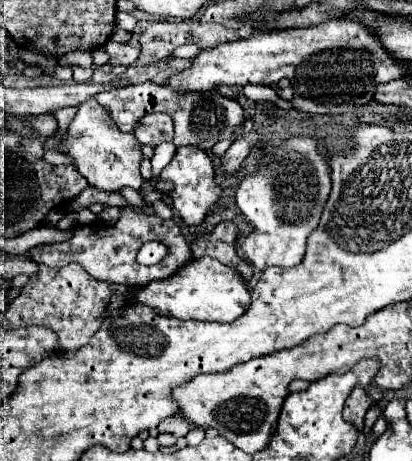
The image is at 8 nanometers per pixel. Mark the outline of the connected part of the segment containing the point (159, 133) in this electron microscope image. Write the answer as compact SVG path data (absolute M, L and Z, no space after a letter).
M151 113L145 115L143 119L137 121L135 125L135 137L139 139L139 143L145 145L159 145L161 141L171 141L173 133L171 133L171 117L167 113Z

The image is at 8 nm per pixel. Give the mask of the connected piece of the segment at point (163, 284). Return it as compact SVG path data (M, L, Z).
M211 257L189 259L171 277L163 281L151 281L147 287L137 289L137 293L139 297L135 301L153 307L157 313L165 313L177 319L233 323L251 307L251 291L247 289L245 279L235 269Z

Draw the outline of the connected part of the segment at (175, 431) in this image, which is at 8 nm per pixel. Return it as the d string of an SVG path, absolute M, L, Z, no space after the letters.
M179 415L167 417L167 419L161 421L159 427L157 427L159 433L171 433L171 435L175 435L175 437L185 437L185 435L189 433L189 429L191 429L191 425L189 425L187 421L183 421Z

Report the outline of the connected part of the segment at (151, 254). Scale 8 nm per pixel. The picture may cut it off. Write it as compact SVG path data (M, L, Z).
M147 241L137 253L136 260L142 265L154 265L159 263L167 254L167 245L159 241Z

